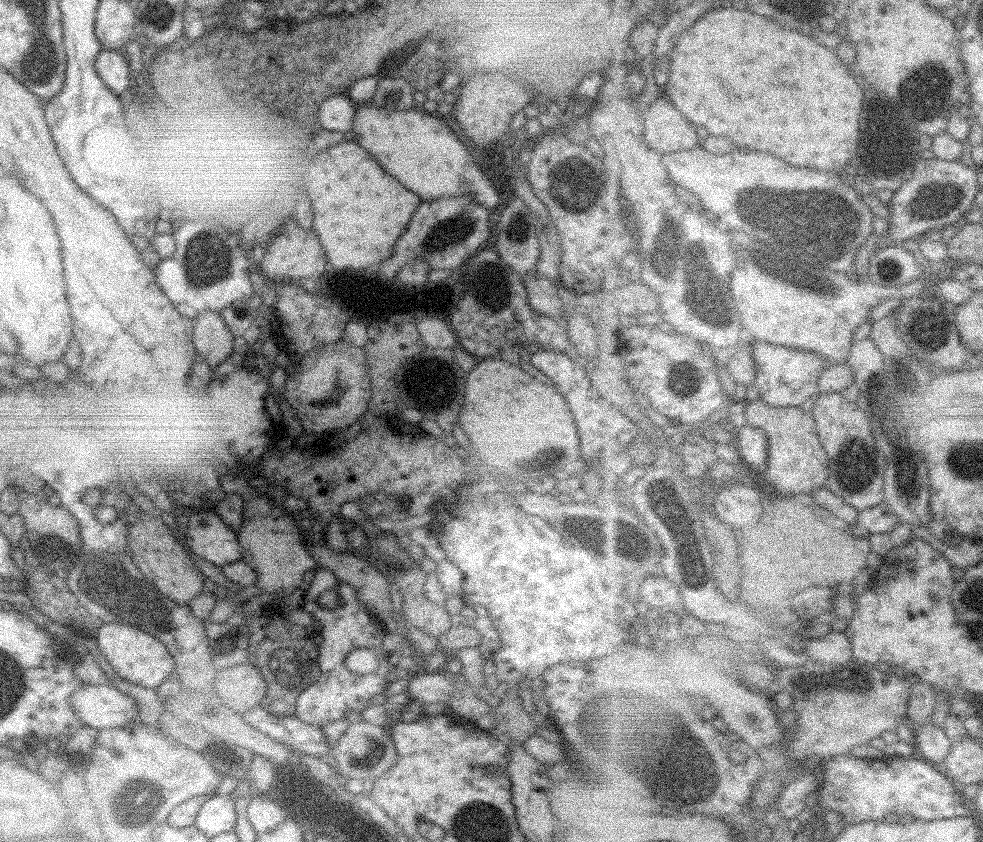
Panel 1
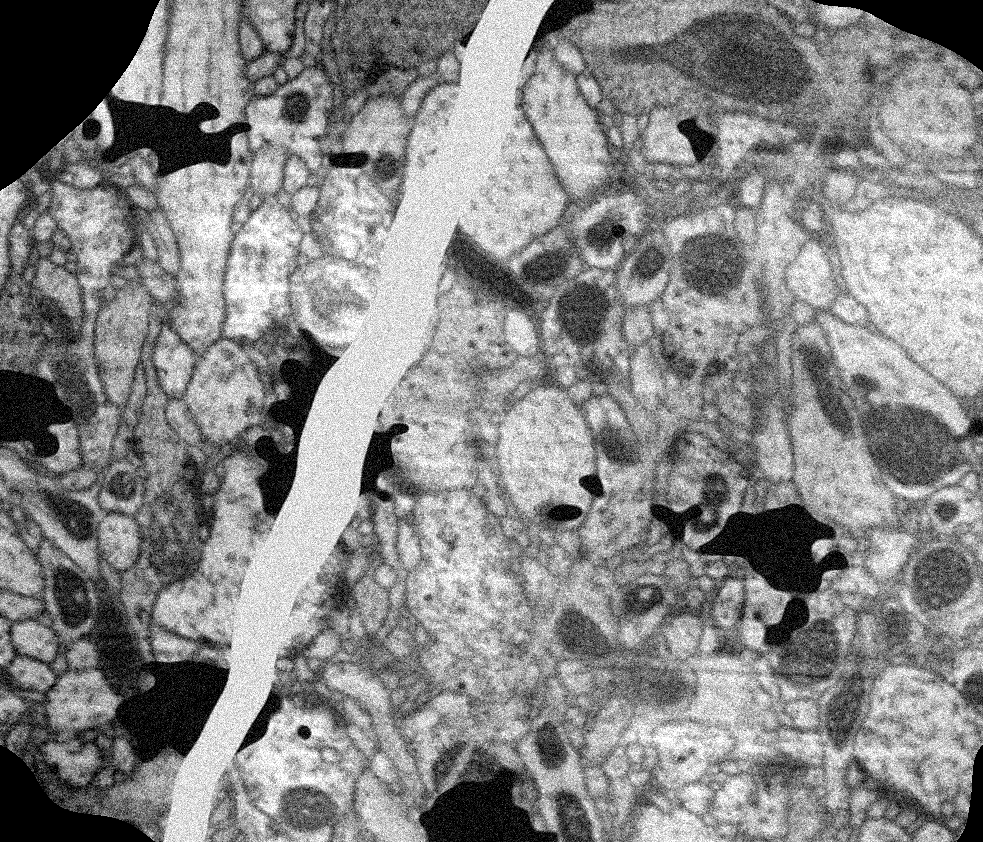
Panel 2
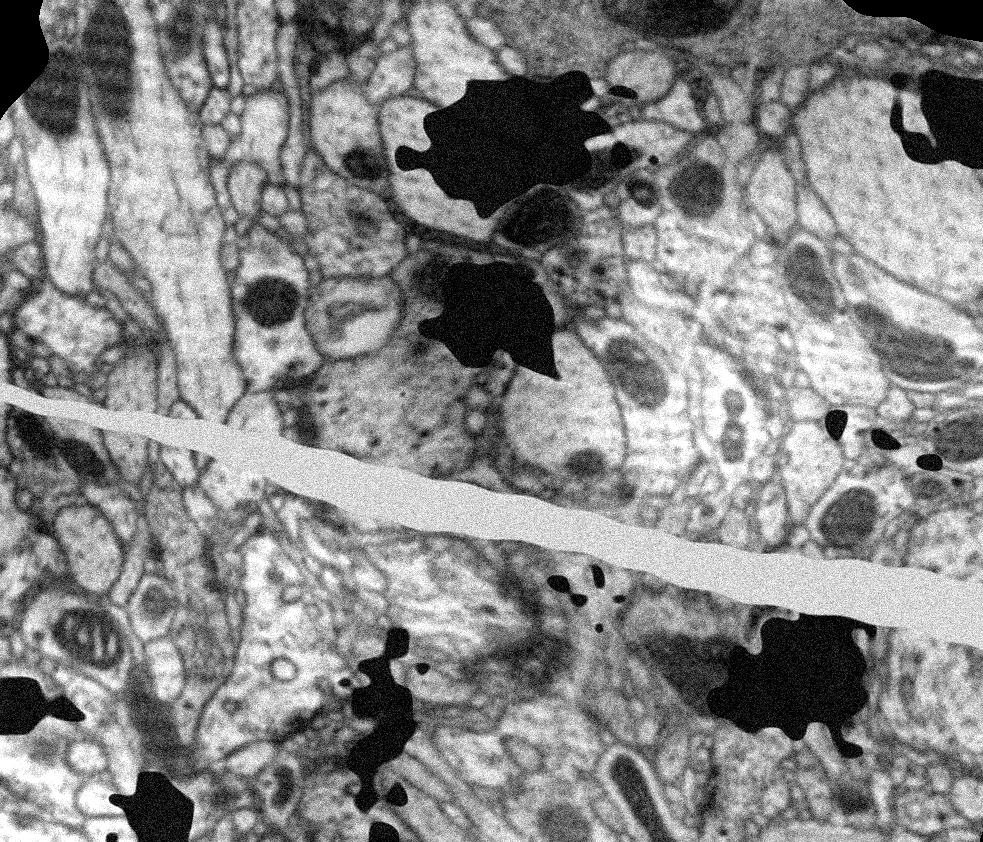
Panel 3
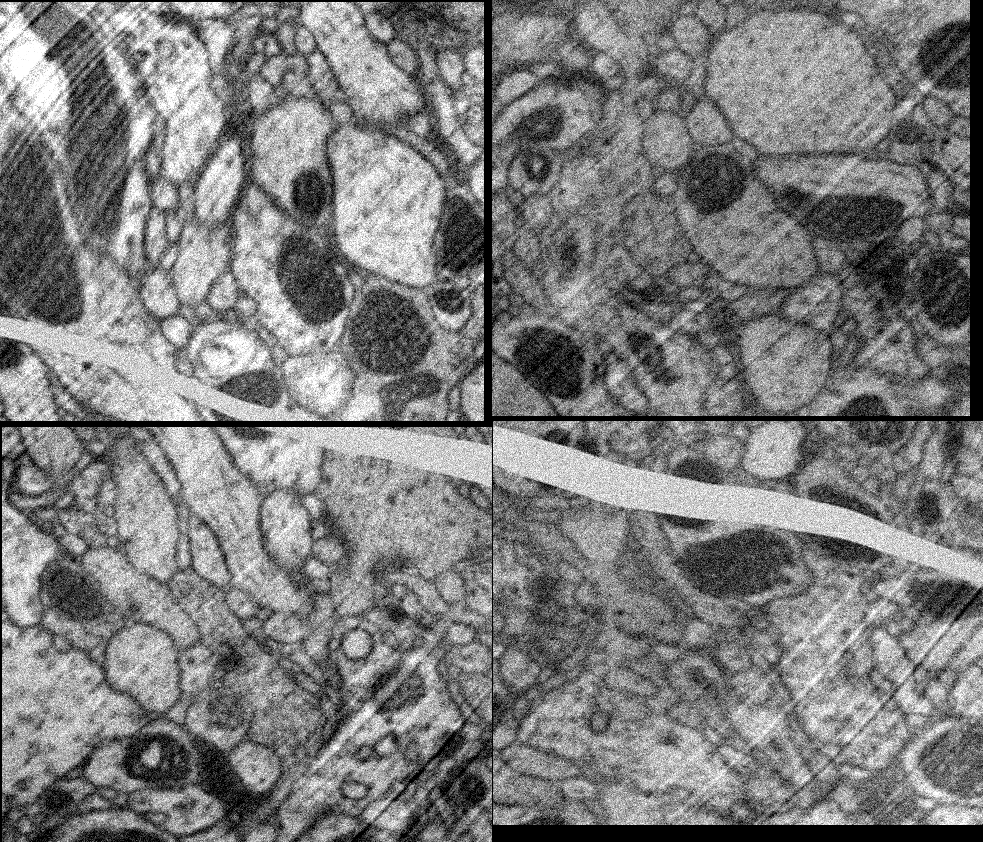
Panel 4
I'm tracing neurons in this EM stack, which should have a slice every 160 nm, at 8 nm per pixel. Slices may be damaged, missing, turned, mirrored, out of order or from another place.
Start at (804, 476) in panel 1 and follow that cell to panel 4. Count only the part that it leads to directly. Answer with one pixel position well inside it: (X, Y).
(790, 363)

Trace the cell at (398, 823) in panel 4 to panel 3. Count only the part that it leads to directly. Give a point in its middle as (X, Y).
(248, 761)

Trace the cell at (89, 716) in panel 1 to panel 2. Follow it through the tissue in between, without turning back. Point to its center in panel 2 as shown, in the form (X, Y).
(67, 520)

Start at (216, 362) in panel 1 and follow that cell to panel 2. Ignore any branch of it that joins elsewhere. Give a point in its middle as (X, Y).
(266, 171)

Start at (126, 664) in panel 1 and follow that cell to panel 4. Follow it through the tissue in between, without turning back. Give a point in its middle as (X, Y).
(140, 660)

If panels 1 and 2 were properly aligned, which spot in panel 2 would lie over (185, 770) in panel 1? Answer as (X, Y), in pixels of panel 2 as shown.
(23, 569)

